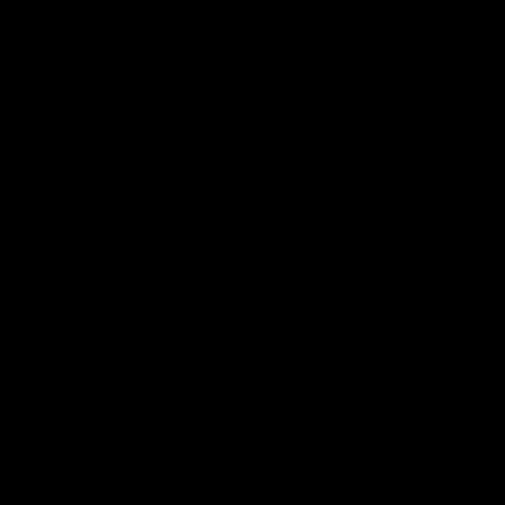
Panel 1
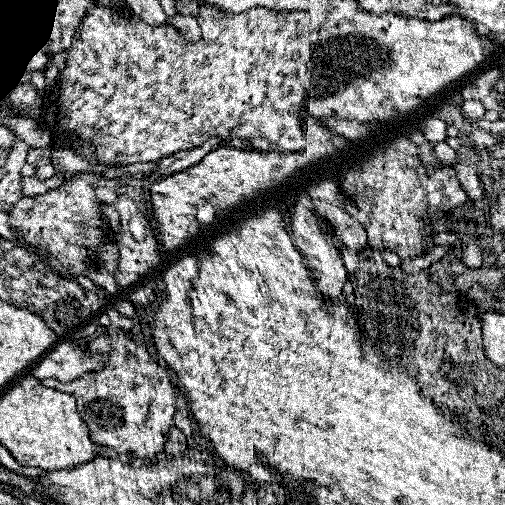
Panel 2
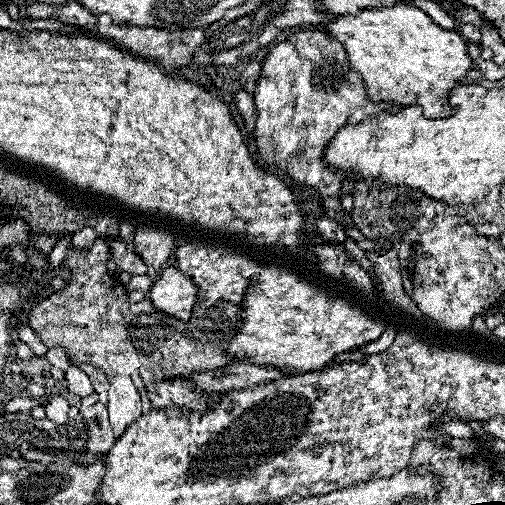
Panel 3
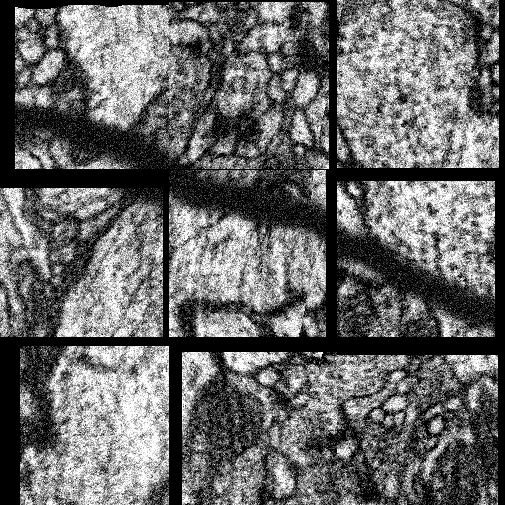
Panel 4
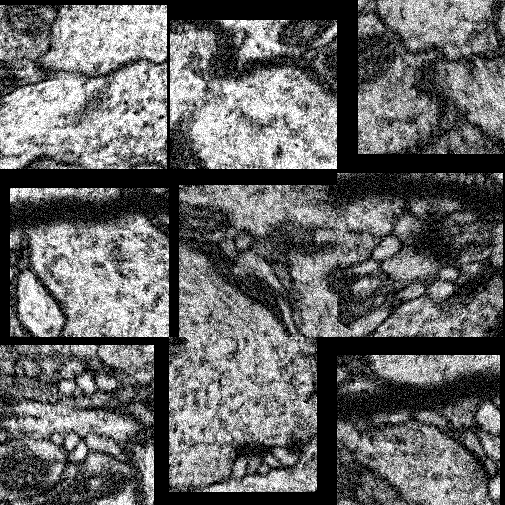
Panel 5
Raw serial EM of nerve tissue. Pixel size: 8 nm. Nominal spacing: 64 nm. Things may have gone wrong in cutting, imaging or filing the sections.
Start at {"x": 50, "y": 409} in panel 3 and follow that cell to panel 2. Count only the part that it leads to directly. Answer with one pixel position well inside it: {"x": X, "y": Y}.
{"x": 473, "y": 108}

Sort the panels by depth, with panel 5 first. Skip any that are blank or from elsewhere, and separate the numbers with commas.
5, 4, 2, 3

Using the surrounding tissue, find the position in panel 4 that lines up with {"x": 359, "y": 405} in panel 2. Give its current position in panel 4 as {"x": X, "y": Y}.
{"x": 143, "y": 425}

